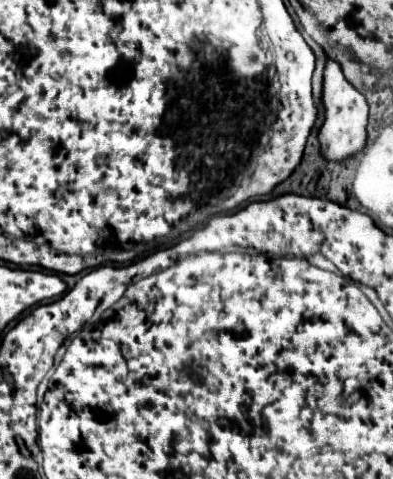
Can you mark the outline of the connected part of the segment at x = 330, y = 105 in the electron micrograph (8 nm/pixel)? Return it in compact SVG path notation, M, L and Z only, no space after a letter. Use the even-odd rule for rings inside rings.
M327 59L327 67L325 67L325 79L323 79L323 103L325 103L325 123L319 131L319 141L323 145L323 153L327 153L329 147L339 147L343 141L343 159L351 157L353 153L361 151L365 147L367 141L367 113L369 113L369 105L365 101L365 97L345 79L341 67Z

